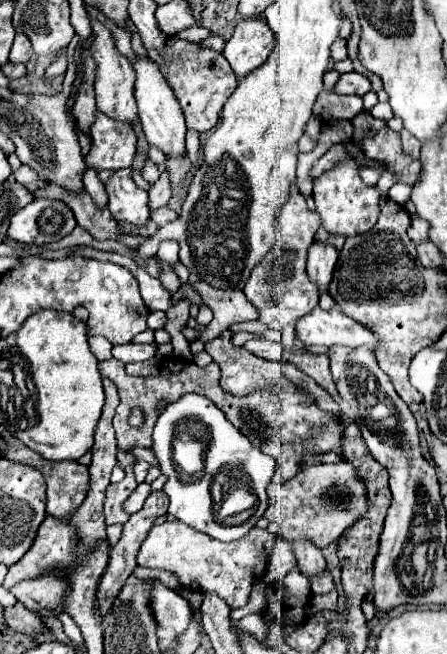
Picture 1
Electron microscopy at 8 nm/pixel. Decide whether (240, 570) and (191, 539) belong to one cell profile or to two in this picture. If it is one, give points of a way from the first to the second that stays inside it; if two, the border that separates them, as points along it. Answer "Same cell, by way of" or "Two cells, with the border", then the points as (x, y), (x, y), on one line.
Same cell, by way of (239, 571), (230, 565)

